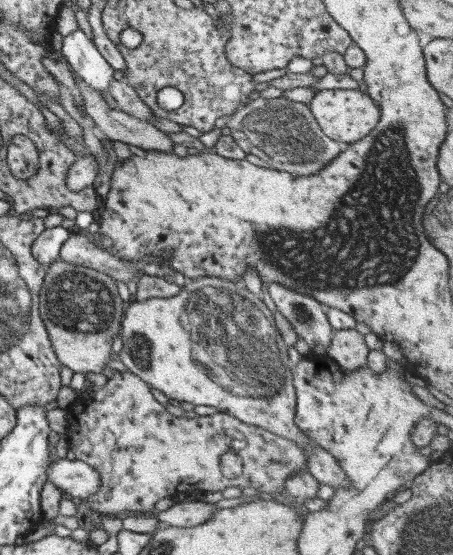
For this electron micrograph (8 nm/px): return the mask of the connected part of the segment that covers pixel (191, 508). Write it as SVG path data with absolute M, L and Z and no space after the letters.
M200 501L175 503L164 511L154 511L153 516L164 526L192 527L206 521L218 509Z

